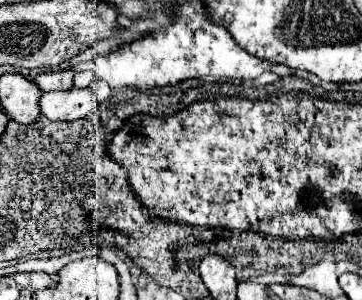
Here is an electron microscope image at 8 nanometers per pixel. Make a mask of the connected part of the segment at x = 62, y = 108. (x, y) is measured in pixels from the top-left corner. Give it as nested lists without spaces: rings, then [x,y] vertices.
[[[72,88],[66,92],[44,92],[40,110],[50,120],[78,120],[96,110],[96,98],[90,88]]]

